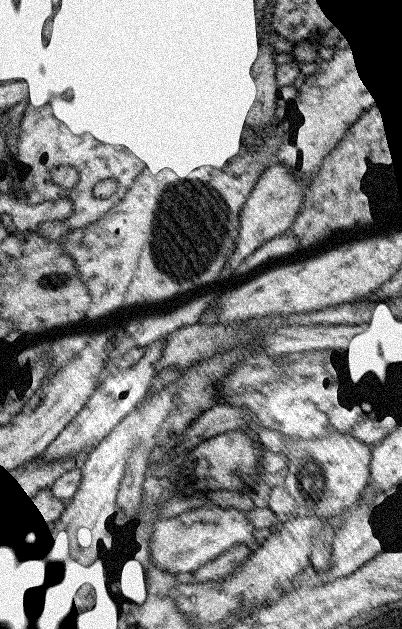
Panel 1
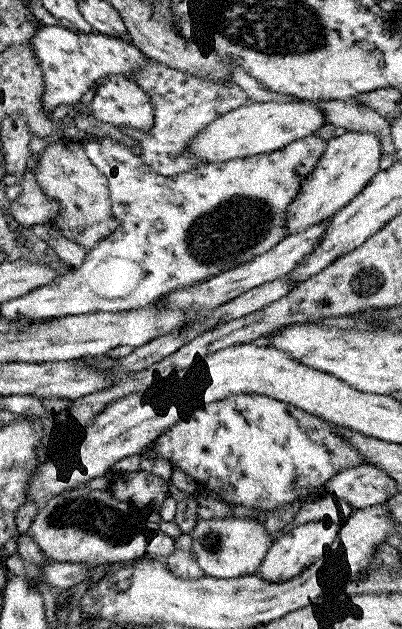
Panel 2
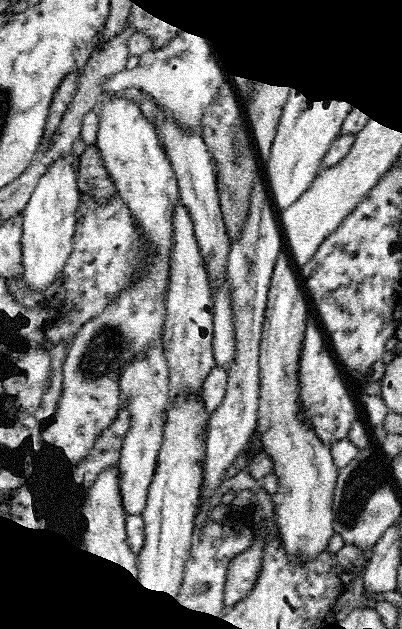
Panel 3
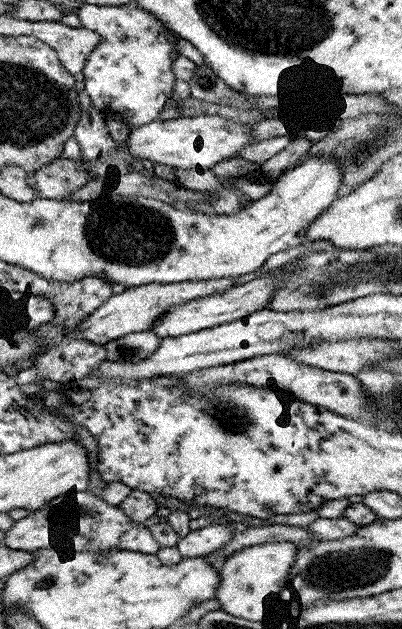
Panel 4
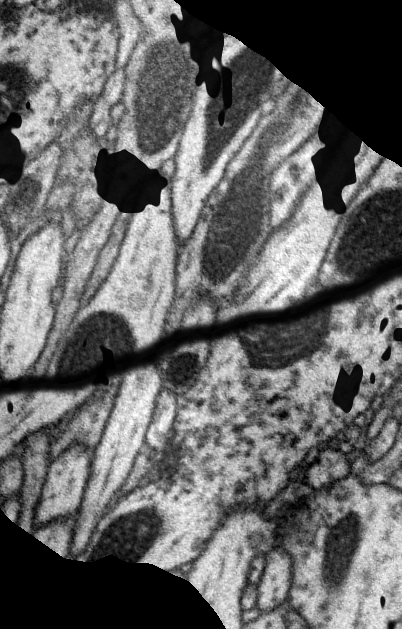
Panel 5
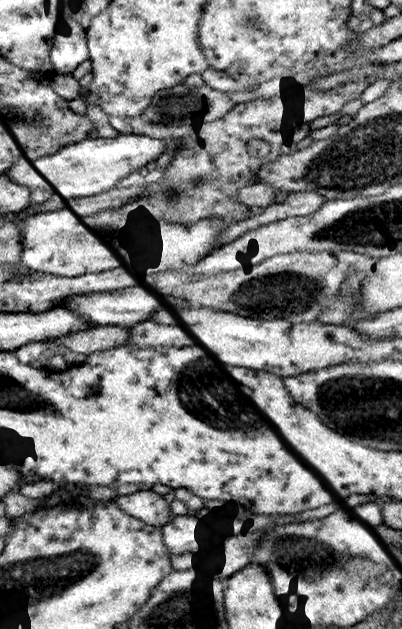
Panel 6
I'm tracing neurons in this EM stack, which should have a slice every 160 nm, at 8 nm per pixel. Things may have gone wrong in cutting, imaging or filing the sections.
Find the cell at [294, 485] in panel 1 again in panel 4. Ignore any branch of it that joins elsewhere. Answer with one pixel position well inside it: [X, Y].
[203, 542]

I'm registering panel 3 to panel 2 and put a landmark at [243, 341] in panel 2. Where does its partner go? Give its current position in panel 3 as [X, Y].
[264, 280]

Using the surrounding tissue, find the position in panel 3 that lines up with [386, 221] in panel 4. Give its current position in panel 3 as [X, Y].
[194, 105]

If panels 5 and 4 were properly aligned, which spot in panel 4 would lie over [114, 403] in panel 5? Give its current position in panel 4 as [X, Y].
[67, 313]

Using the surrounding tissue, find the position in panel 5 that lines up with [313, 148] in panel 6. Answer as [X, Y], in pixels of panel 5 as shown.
[127, 132]

